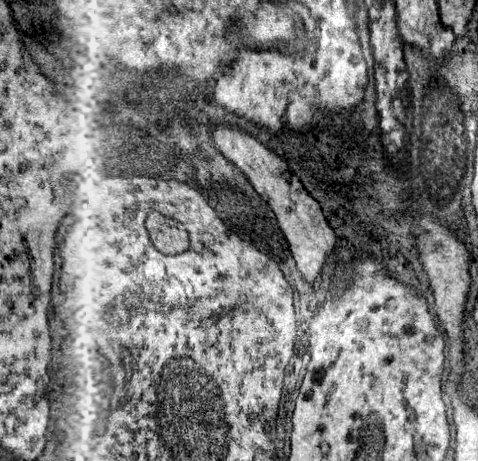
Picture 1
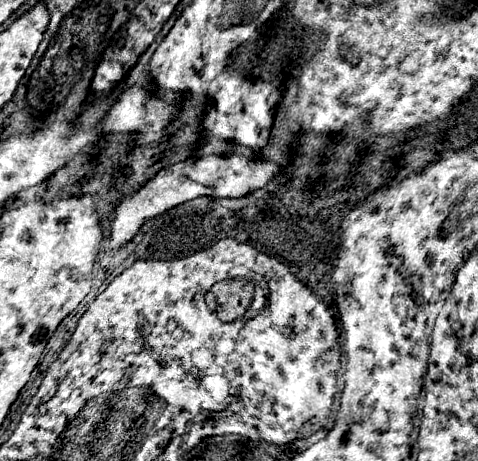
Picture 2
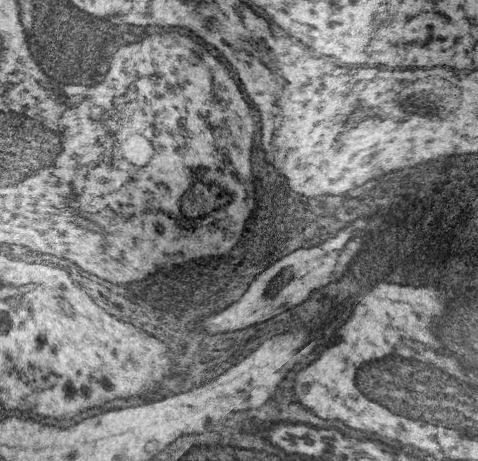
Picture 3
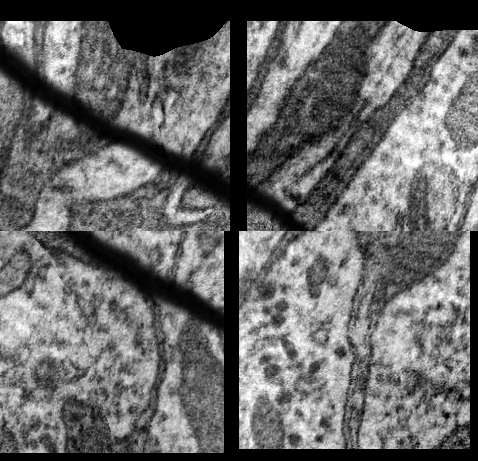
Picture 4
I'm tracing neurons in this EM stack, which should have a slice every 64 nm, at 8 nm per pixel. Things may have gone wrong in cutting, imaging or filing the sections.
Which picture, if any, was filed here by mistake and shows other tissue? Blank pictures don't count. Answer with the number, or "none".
none

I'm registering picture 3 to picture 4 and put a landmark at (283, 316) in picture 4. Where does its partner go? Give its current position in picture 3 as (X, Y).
(83, 370)

